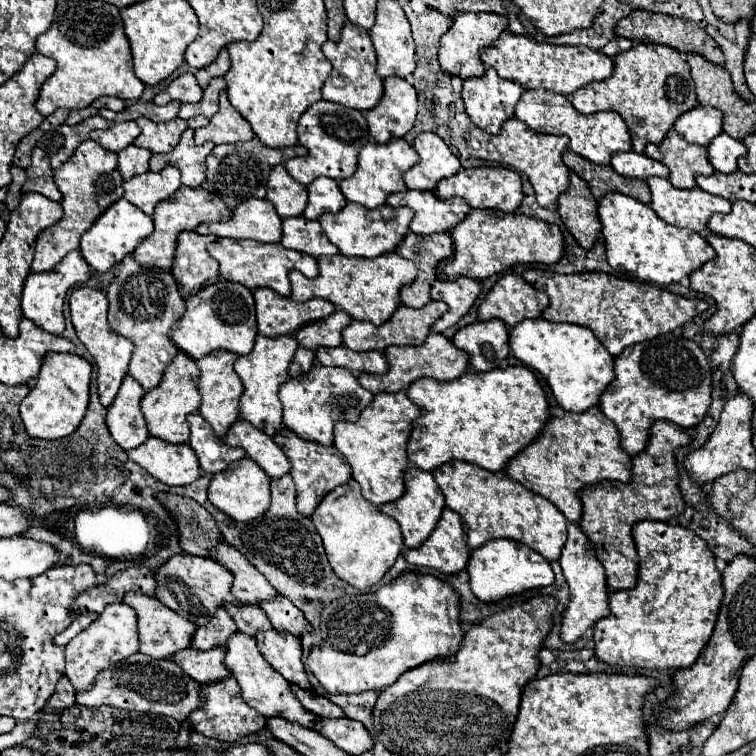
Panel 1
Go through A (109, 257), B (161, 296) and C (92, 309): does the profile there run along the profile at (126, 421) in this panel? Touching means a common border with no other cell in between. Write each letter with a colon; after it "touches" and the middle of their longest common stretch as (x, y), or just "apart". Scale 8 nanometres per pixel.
A: apart
B: touches (137, 381)
C: touches (118, 390)

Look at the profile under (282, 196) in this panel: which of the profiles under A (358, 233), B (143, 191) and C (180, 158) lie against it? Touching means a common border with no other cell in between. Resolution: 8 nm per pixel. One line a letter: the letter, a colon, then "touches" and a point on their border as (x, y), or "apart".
A: apart
B: apart
C: apart

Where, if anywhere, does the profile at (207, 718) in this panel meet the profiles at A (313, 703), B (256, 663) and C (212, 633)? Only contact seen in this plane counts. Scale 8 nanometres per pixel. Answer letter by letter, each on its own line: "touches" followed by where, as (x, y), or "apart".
A: apart
B: touches (244, 700)
C: apart

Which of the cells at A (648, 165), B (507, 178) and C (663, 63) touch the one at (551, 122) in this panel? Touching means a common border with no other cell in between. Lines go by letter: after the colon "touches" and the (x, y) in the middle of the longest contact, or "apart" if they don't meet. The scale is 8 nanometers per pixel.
A: touches (618, 151)
B: apart
C: touches (603, 111)

